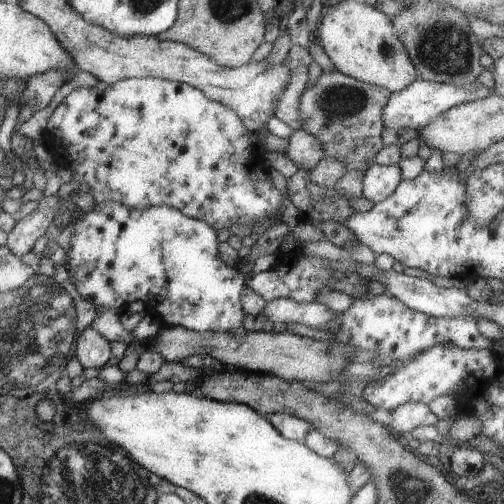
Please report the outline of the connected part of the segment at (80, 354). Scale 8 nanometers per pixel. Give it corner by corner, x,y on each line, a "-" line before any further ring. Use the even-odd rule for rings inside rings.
88,327
80,333
80,336
77,336
74,355
84,369
102,369
108,364
108,360
112,358
110,342
106,338
102,338
100,332
96,332
96,330

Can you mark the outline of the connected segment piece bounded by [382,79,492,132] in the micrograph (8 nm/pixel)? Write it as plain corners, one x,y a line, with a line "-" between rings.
418,79
412,82
410,86
406,86
400,92
394,92
388,99
388,104
384,106
384,114
382,114
382,122
386,128
394,128
396,132
401,128
411,128
420,130
424,126
428,126
434,118
442,115
442,112
450,110
452,107
468,104
475,100
484,100
492,91
486,86
482,86
478,80
473,80
466,86
454,86
454,84
446,82
432,82
428,80

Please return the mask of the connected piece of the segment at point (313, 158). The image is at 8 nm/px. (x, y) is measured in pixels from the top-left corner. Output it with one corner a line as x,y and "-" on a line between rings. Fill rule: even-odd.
301,128
294,130
288,142
284,154
296,164
298,169
308,171
326,157
326,152
318,142
318,138
314,138
312,134
304,132

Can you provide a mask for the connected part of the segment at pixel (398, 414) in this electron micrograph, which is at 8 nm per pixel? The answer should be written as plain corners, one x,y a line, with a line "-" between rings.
417,402
397,406
390,414
392,422
388,427
404,436
408,436
418,426
436,426
439,420
427,404

